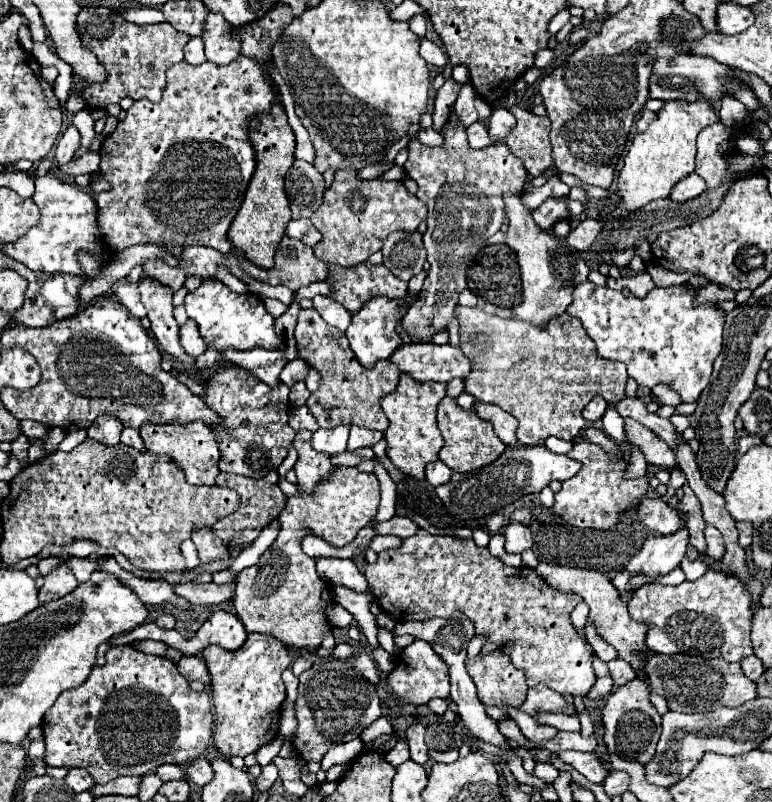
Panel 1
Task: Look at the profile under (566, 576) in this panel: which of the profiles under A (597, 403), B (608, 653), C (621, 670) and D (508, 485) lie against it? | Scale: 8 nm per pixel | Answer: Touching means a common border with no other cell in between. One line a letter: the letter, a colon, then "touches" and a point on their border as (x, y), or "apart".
A: apart
B: touches (603, 640)
C: touches (630, 665)
D: apart

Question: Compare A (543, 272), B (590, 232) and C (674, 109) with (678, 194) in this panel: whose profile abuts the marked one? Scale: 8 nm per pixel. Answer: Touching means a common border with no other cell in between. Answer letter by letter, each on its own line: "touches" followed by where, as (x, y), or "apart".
A: apart
B: apart
C: touches (677, 183)

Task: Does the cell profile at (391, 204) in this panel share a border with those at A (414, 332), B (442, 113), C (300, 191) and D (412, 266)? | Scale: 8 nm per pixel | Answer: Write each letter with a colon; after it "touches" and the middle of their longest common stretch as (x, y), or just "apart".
A: touches (425, 205)
B: apart
C: touches (319, 205)
D: touches (396, 231)

